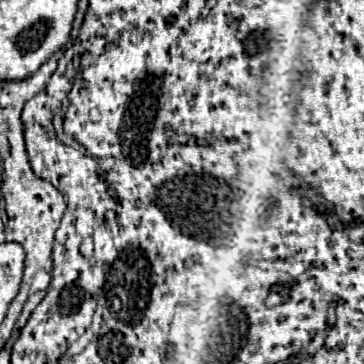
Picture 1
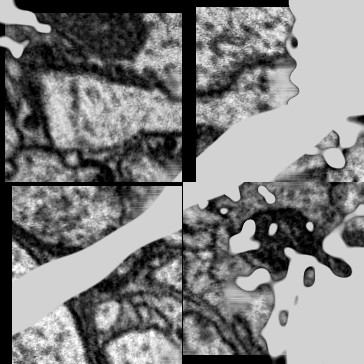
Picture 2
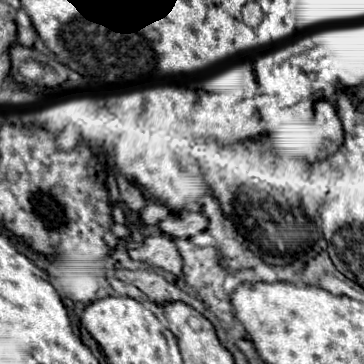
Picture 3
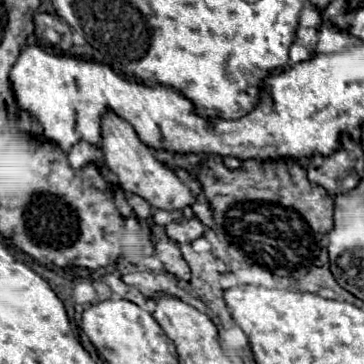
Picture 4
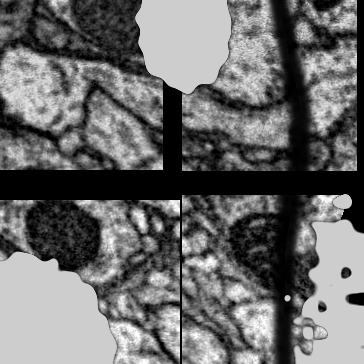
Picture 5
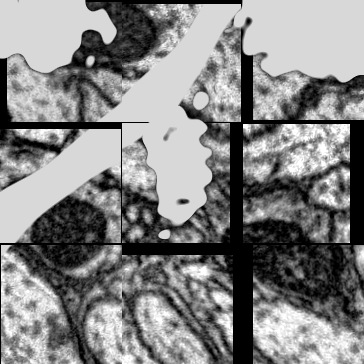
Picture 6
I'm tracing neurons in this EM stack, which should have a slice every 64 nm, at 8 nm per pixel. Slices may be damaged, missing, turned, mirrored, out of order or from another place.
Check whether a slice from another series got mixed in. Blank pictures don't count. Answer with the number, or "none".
1

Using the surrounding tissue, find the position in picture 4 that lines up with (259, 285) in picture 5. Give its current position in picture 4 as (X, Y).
(248, 268)

